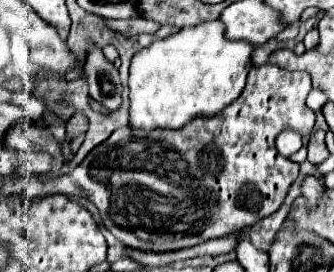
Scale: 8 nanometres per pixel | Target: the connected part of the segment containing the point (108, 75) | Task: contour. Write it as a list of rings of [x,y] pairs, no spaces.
[[[93,48],[85,56],[85,76],[89,80],[89,96],[105,106],[109,112],[121,108],[121,80],[117,68],[105,60],[99,48]]]

